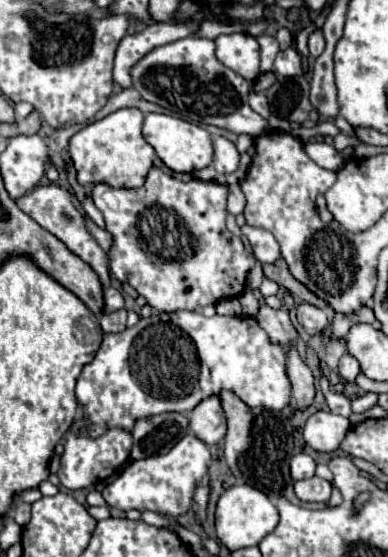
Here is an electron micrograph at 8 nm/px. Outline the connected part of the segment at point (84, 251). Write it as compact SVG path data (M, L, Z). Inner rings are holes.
M50 182L46 186L36 186L34 190L30 190L28 194L24 194L22 198L16 200L16 206L26 212L32 220L36 220L44 230L48 230L50 234L54 234L58 240L62 240L66 244L66 248L70 252L74 252L76 256L80 256L86 264L90 264L90 268L98 274L100 282L102 282L102 288L108 288L110 286L110 270L108 270L108 258L106 258L106 252L100 248L100 244L96 242L96 238L86 230L84 226L84 220L82 220L82 214L76 210L74 202L72 202L72 194Z

